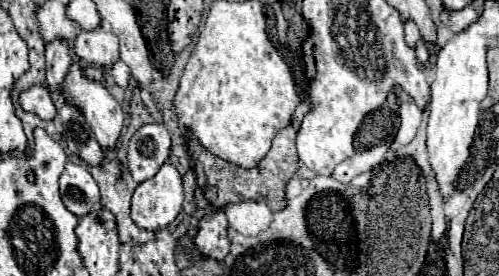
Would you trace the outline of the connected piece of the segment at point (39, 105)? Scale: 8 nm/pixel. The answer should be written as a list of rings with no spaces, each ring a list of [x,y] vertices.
[[[32,86],[26,92],[22,92],[20,104],[26,112],[32,112],[32,114],[40,116],[42,120],[54,120],[54,116],[56,116],[56,106],[54,106],[46,86]]]

